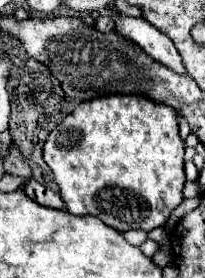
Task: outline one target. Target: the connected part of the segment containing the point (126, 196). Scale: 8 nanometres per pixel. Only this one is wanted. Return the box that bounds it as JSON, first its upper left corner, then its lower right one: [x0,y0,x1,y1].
[42,94,184,232]

